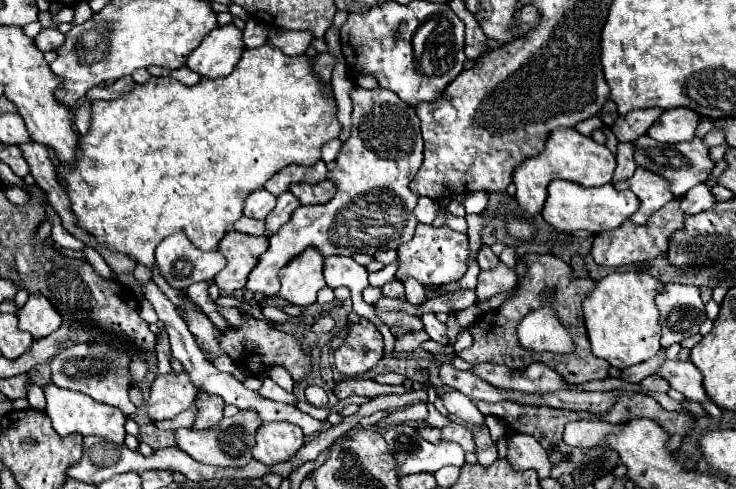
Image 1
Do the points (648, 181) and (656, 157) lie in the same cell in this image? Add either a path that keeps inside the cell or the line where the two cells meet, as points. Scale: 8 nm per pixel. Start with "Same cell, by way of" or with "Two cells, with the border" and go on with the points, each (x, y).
Two cells, with the border (638, 167), (641, 166), (641, 168), (649, 169), (651, 172), (656, 172), (668, 178), (674, 197)

